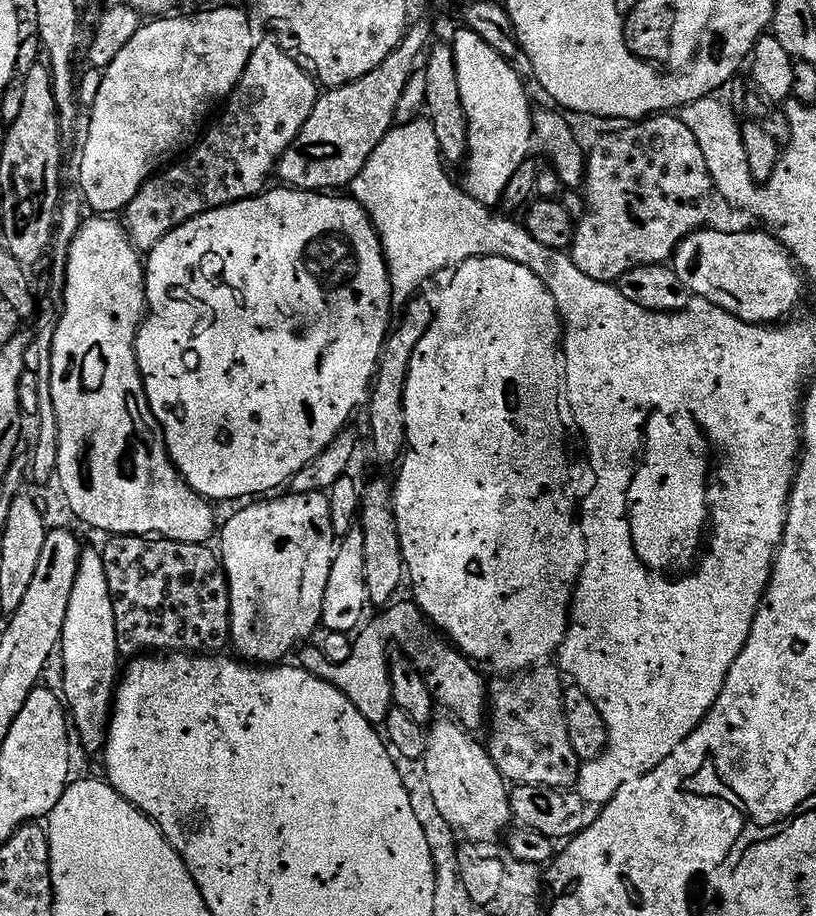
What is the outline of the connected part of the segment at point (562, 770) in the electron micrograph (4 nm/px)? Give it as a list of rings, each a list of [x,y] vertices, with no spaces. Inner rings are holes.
[[[544,666],[525,675],[519,684],[516,678],[496,678],[490,684],[490,728],[492,737],[486,740],[486,747],[494,766],[503,774],[509,785],[525,784],[568,790],[580,779],[582,761],[570,746],[570,734],[564,713],[564,688],[560,684],[561,673],[555,667]]]

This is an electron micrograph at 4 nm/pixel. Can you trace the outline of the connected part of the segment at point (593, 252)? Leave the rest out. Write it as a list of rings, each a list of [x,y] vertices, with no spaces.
[[[656,114],[651,118],[645,118],[639,122],[629,123],[627,126],[620,126],[617,132],[604,136],[587,153],[588,174],[586,177],[586,197],[588,201],[588,213],[584,219],[579,221],[575,241],[570,249],[572,261],[590,278],[600,280],[603,284],[618,282],[626,270],[634,270],[637,266],[647,264],[668,264],[673,259],[676,248],[692,232],[703,229],[711,221],[712,205],[714,201],[714,185],[712,175],[708,169],[706,158],[702,154],[702,146],[698,146],[698,138],[694,138],[694,130],[686,126],[686,122],[680,120],[676,114]]]

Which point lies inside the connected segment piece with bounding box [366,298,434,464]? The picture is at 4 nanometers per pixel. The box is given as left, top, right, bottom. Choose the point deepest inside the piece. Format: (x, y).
(386, 416)

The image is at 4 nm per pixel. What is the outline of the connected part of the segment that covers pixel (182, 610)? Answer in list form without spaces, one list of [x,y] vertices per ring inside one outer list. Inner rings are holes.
[[[112,536],[108,545],[103,545],[106,582],[110,582],[110,598],[114,602],[114,622],[116,623],[116,641],[121,657],[139,658],[145,654],[216,654],[223,644],[227,645],[232,631],[230,614],[230,590],[228,576],[224,573],[224,562],[215,547],[208,544],[191,544],[181,540],[165,540],[146,536]]]

